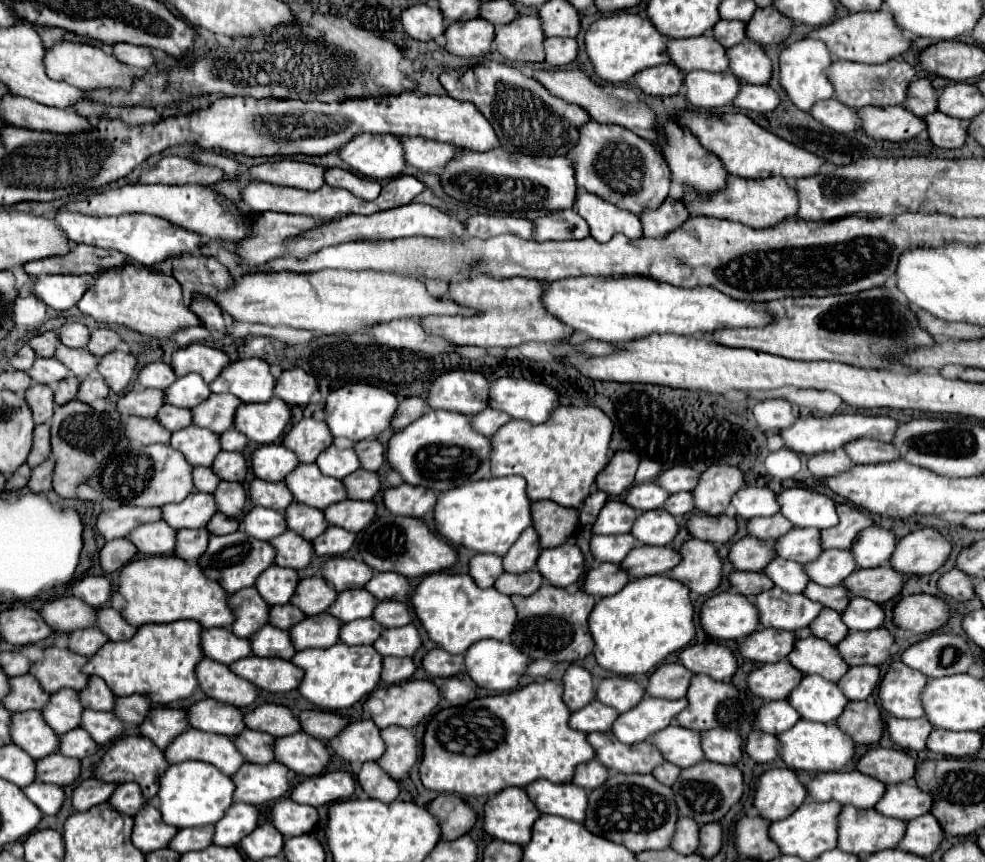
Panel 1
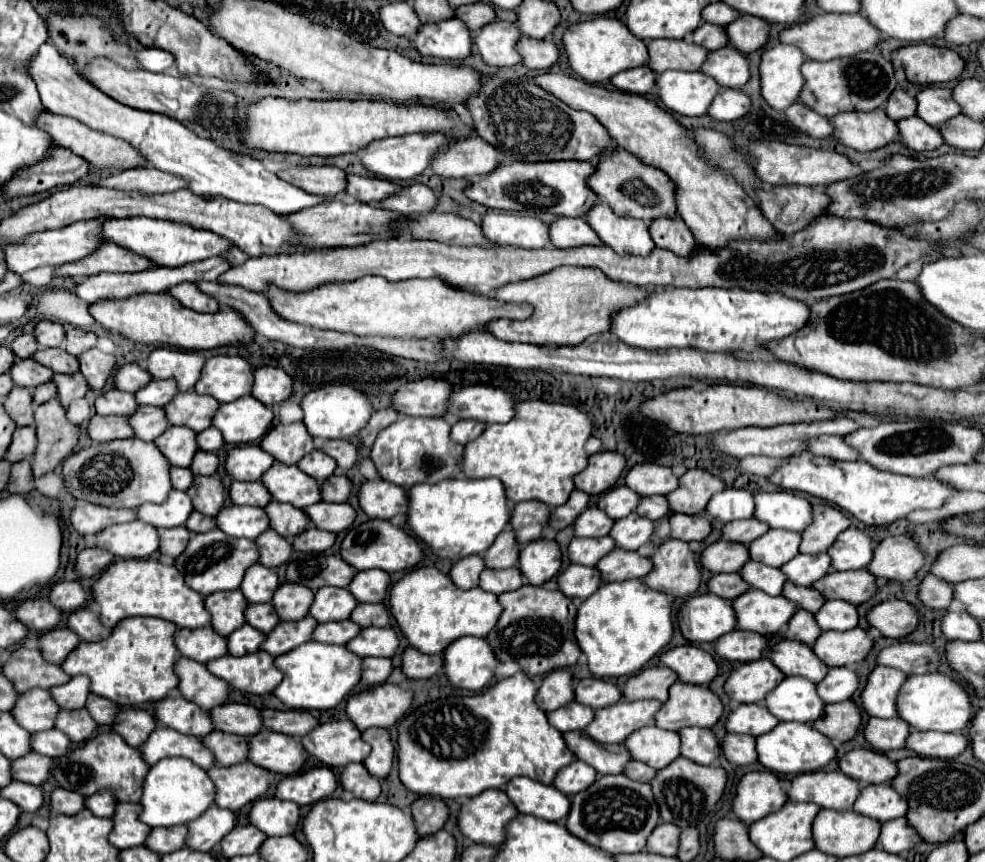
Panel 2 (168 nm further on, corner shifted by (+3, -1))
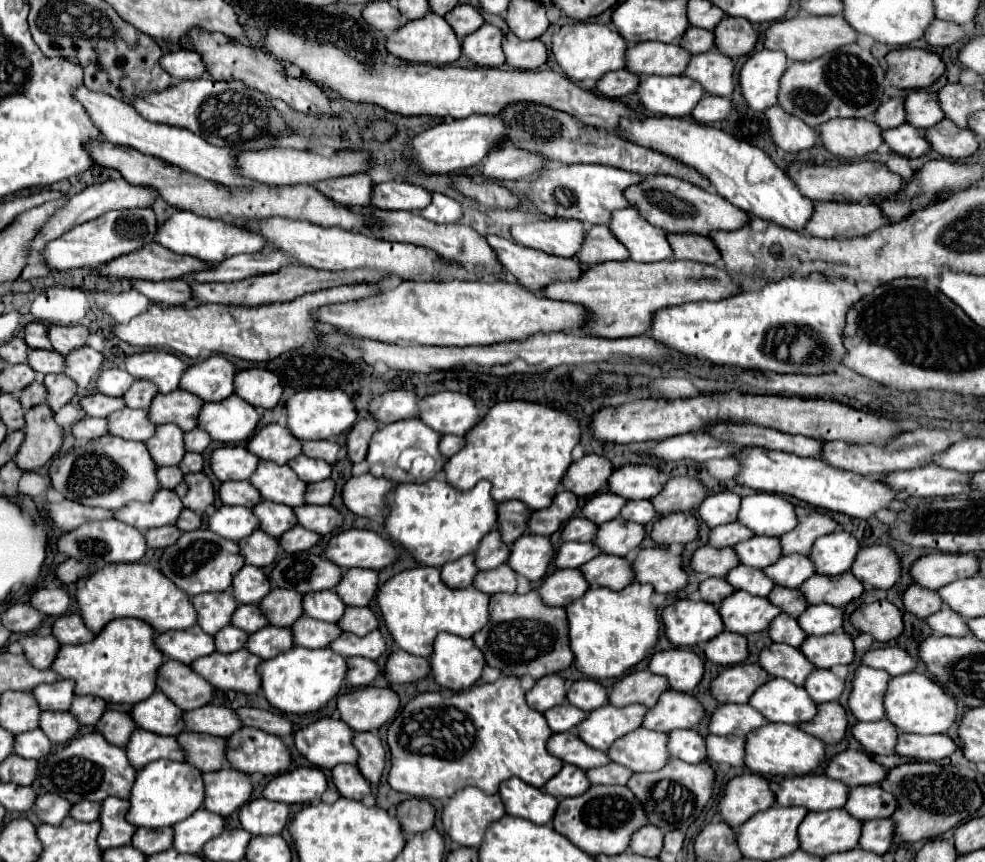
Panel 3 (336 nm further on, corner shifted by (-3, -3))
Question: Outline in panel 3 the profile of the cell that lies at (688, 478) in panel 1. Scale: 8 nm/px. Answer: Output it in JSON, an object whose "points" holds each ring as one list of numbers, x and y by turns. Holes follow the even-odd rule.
{"points":[[629,464,613,470,607,482,607,492,621,494,625,500,653,498,663,488,663,476,647,464]]}

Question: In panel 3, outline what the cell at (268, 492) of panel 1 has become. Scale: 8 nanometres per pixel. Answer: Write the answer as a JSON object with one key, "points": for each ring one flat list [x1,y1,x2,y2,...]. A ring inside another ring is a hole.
{"points":[[241,480,241,482,223,482,219,486,219,498,223,504,231,504,231,506,239,504,253,508,261,500,261,494,247,480]]}

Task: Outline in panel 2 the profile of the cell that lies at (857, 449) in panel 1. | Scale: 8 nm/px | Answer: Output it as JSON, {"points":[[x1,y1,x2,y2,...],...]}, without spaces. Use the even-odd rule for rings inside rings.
{"points":[[819,436,809,442,809,452,833,460,859,460,859,450,851,448,841,436]]}

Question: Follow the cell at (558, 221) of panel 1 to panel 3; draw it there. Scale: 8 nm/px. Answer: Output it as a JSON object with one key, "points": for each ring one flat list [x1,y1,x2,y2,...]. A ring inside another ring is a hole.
{"points":[[591,226,587,228,585,242,577,258,581,260,581,264,593,266,593,264,609,262,609,260,627,260,629,250,625,250,625,246,621,246,621,242,613,238,607,226]]}

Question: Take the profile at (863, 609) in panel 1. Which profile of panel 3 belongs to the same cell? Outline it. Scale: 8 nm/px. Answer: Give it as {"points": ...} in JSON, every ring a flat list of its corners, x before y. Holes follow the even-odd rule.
{"points":[[817,604,817,606,809,606,799,618,797,618,801,630,805,630,805,634,831,634,831,632,839,632,843,626,843,610,829,606,829,604]]}

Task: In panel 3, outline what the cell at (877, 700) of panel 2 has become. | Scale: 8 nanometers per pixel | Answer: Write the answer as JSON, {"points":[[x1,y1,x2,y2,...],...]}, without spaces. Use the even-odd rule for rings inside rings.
{"points":[[857,666,851,680,849,710,857,720,873,722,885,718,883,696,887,690,889,674,885,670,875,670,867,666]]}

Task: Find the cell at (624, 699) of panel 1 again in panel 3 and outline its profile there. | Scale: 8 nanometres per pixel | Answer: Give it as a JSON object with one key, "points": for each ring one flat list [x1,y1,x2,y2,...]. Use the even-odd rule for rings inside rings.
{"points":[[589,678,577,680,571,684,569,692,567,692,567,702,583,712,591,712,603,704,607,704,607,690]]}

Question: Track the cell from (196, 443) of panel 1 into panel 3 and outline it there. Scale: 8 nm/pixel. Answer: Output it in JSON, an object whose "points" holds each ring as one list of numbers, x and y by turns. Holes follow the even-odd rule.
{"points":[[173,424,157,426,153,438,145,442,145,446,157,466,177,466,185,454,183,430]]}

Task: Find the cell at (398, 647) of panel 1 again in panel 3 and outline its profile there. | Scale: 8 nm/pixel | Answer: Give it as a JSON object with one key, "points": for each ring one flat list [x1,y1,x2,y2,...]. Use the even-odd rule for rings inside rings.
{"points":[[373,630,365,636,355,636,351,632,343,632,341,638,335,638,329,648,337,654,341,654,343,658,351,658,351,656,363,656,363,658,371,658,377,660,383,652,385,652,385,640,381,636,379,630]]}

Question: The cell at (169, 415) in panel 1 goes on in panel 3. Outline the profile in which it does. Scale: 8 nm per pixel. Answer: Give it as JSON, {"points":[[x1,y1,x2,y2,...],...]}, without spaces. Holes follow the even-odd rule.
{"points":[[131,408,109,414,107,422,109,422,109,432,113,436,121,436,125,440,139,440,139,442,149,440,157,428,153,422,149,422,145,410,131,410]]}

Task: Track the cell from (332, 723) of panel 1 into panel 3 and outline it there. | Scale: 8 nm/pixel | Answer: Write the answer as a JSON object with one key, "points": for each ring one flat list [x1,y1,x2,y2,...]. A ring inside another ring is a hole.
{"points":[[237,708,235,712,243,726,259,728,273,736,287,736,293,730,291,722,275,712,267,712,267,710,259,710,259,708]]}

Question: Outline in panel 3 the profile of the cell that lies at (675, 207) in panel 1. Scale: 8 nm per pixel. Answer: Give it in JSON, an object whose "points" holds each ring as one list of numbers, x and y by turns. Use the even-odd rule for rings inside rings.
{"points":[[669,234,669,244,673,248,675,258,693,260,703,264,715,264,721,260,721,254,713,240,697,234]]}

